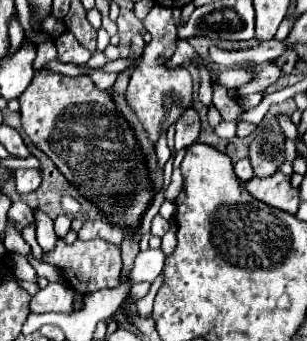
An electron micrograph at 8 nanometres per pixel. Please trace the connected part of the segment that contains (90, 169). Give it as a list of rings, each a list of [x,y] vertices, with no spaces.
[[[39,69],[35,71],[29,87],[17,99],[21,105],[21,125],[29,139],[45,155],[49,155],[57,169],[79,189],[83,197],[107,215],[109,223],[121,227],[123,231],[135,231],[141,223],[141,215],[151,203],[151,185],[135,137],[129,125],[115,113],[109,93],[99,91],[89,77],[65,77],[49,69]]]

